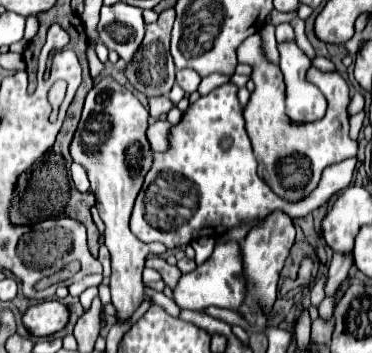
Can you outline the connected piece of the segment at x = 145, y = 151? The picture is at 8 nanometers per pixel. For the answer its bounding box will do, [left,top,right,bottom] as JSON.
[71,76,167,318]

